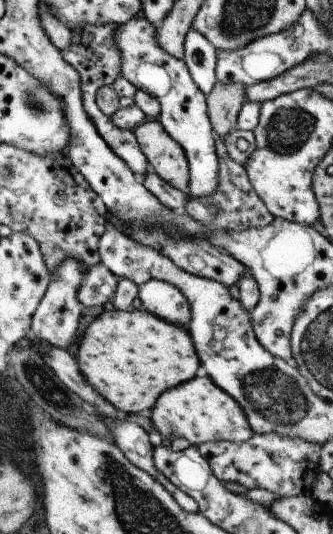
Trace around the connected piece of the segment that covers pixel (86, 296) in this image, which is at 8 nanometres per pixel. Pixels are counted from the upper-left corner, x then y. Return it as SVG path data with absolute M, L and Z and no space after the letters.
M101 262L87 268L83 276L77 299L86 306L102 306L115 295L119 278Z

